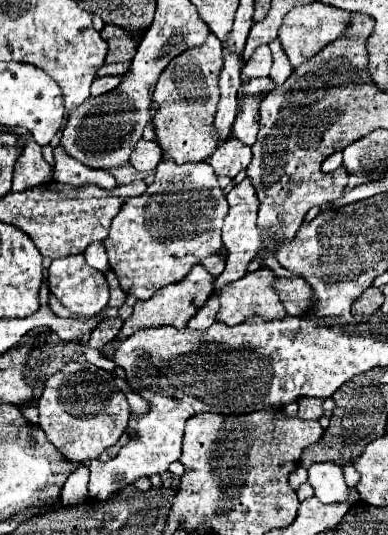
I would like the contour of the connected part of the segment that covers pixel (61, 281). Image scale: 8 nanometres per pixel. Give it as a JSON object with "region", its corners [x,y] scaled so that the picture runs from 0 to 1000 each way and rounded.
{"region":[[[178,477],[157,484],[137,484],[126,499],[126,540],[173,574],[193,593],[235,593],[250,589],[281,563],[281,533],[260,507],[229,499],[214,477]]]}

